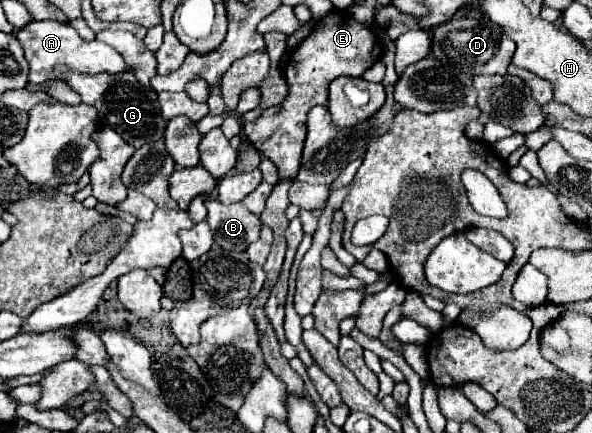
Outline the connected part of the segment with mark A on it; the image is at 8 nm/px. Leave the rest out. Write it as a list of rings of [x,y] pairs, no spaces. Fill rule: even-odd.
[[[41,20],[41,22],[31,22],[23,30],[17,32],[17,40],[21,42],[25,50],[25,58],[29,62],[29,82],[31,84],[41,84],[47,80],[59,80],[59,74],[55,74],[55,66],[63,64],[71,72],[79,74],[99,74],[99,72],[109,72],[109,74],[119,74],[127,70],[125,60],[121,58],[115,48],[93,40],[93,42],[83,42],[77,34],[75,28],[63,22],[55,20]]]

